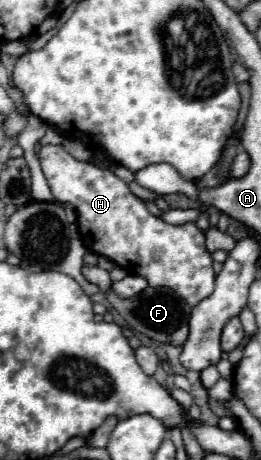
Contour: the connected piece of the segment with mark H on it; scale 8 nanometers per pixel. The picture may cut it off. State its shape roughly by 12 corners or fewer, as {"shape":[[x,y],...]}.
{"shape":[[62,146],[38,158],[80,238],[190,306],[216,274],[196,224],[150,214]]}

